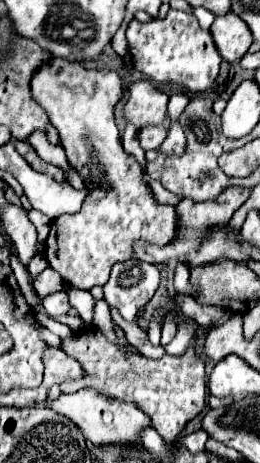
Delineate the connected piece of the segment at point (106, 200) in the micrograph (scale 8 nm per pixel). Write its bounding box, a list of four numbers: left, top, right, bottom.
[32,59,178,289]

